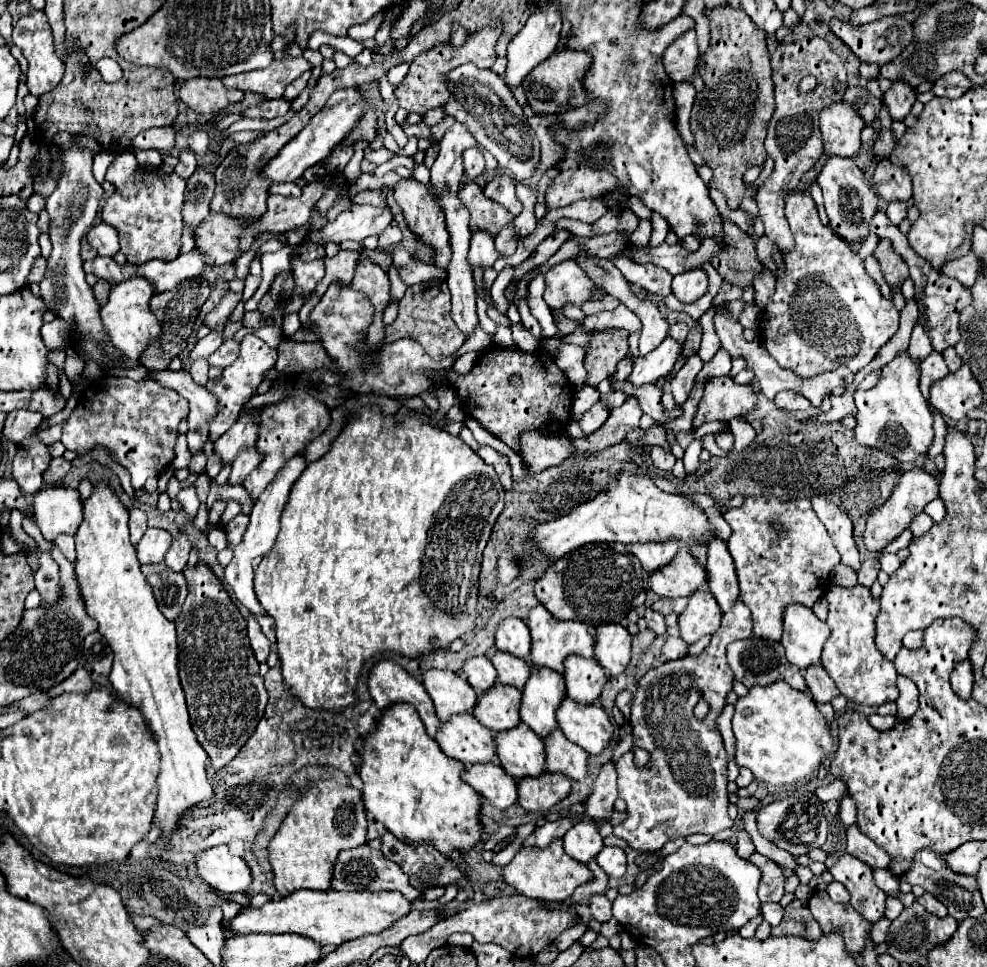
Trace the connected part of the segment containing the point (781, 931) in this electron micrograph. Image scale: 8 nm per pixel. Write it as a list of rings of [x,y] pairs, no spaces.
[[[795,899],[789,903],[789,907],[785,907],[783,919],[775,929],[771,929],[771,935],[773,937],[787,935],[787,937],[819,939],[823,933],[821,933],[821,927],[817,925],[817,921],[813,919],[811,911],[807,909],[807,905],[801,903],[799,899]]]

